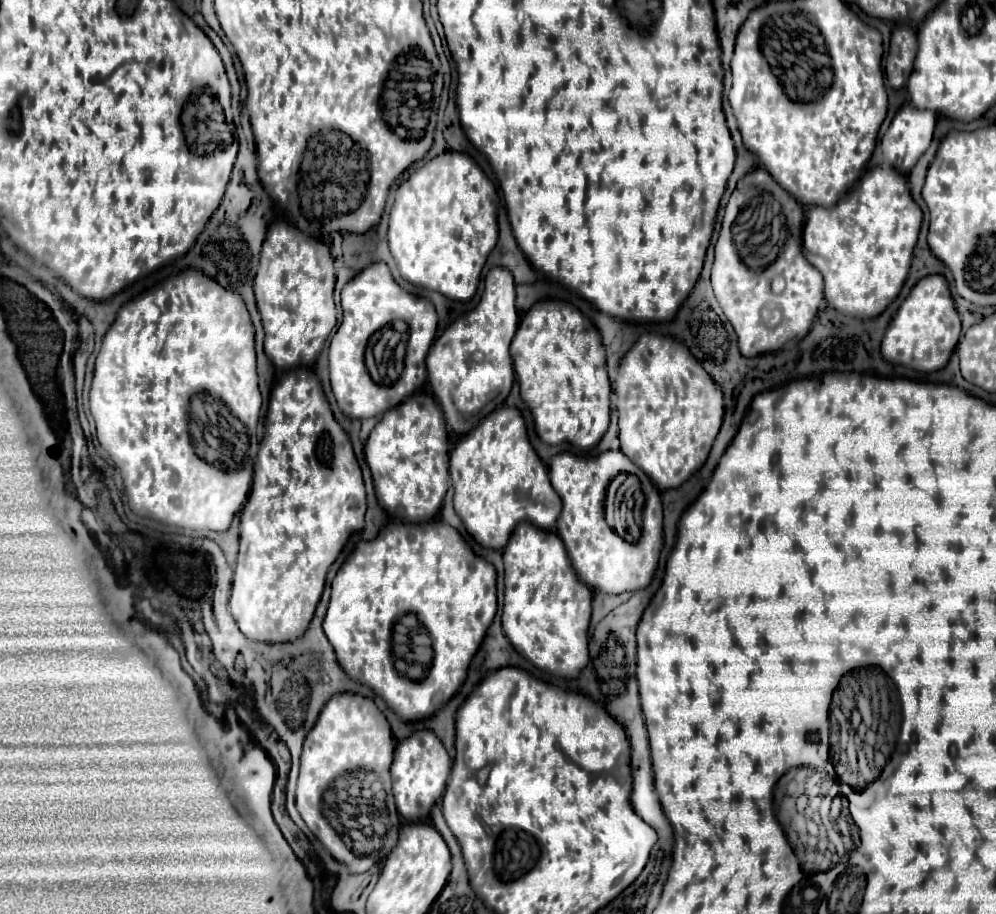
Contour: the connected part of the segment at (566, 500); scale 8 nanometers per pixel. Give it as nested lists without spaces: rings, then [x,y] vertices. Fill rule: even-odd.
[[[608,450],[594,458],[580,458],[568,452],[562,452],[552,458],[550,462],[550,482],[558,496],[562,498],[562,514],[556,522],[558,536],[562,538],[570,564],[576,576],[594,590],[606,594],[622,594],[622,592],[636,592],[646,588],[652,582],[654,570],[658,566],[658,556],[662,550],[662,502],[660,492],[654,488],[652,480],[632,464],[620,450]],[[616,472],[626,472],[638,476],[642,490],[646,494],[644,504],[644,526],[642,536],[636,544],[624,544],[624,540],[610,530],[604,520],[604,498],[610,480]]]

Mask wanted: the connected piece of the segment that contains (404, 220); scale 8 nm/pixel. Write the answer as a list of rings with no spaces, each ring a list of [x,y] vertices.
[[[448,150],[442,156],[426,162],[422,168],[414,170],[410,178],[398,186],[396,200],[390,212],[388,246],[398,264],[400,276],[414,286],[436,290],[450,300],[470,300],[478,288],[486,258],[498,240],[494,200],[494,186],[488,182],[488,178],[468,154]]]

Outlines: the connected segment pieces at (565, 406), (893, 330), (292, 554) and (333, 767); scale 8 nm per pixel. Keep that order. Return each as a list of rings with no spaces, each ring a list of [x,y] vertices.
[[[556,300],[536,302],[522,318],[510,346],[514,370],[520,384],[520,396],[530,408],[536,434],[544,444],[574,444],[578,448],[596,446],[610,424],[610,380],[606,372],[606,354],[596,326],[582,316],[574,306],[558,304]]]
[[[938,274],[926,276],[912,288],[910,296],[892,318],[882,340],[882,358],[890,364],[902,364],[918,372],[936,372],[948,364],[958,338],[960,316],[954,308],[946,278]]]
[[[296,366],[288,370],[270,396],[265,436],[254,464],[254,484],[240,516],[240,552],[232,582],[230,610],[240,632],[254,642],[282,644],[306,632],[322,596],[326,572],[348,538],[364,528],[366,490],[348,434],[334,420],[318,376]]]
[[[360,694],[332,696],[326,708],[322,708],[318,724],[314,724],[310,736],[306,736],[296,788],[296,808],[310,832],[324,844],[324,848],[336,860],[344,862],[352,874],[366,872],[370,870],[370,866],[384,862],[398,842],[402,822],[396,804],[392,804],[392,754],[394,738],[388,720],[370,698],[364,698]]]

